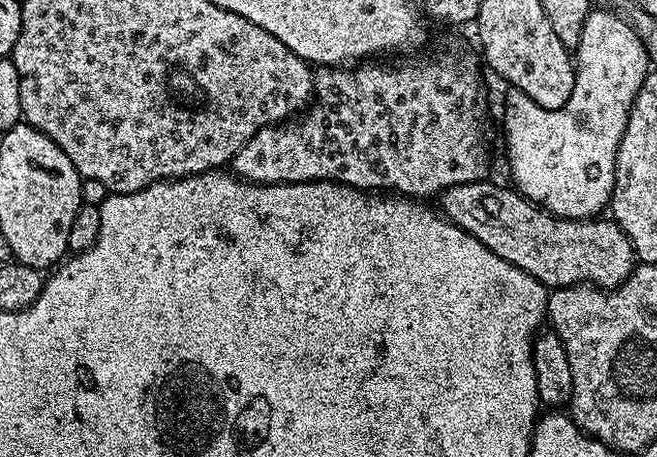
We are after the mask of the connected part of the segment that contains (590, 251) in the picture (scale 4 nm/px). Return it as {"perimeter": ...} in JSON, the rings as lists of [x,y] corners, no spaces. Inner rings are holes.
{"perimeter":[[[491,179],[466,182],[462,186],[450,186],[438,197],[438,208],[452,224],[458,225],[466,234],[478,238],[486,250],[494,250],[498,258],[518,266],[526,274],[547,286],[549,289],[570,287],[572,284],[590,284],[598,289],[616,289],[632,273],[638,257],[630,238],[611,218],[589,218],[587,220],[565,220],[544,211],[539,204],[520,195],[515,187],[503,188],[492,184]]]}

